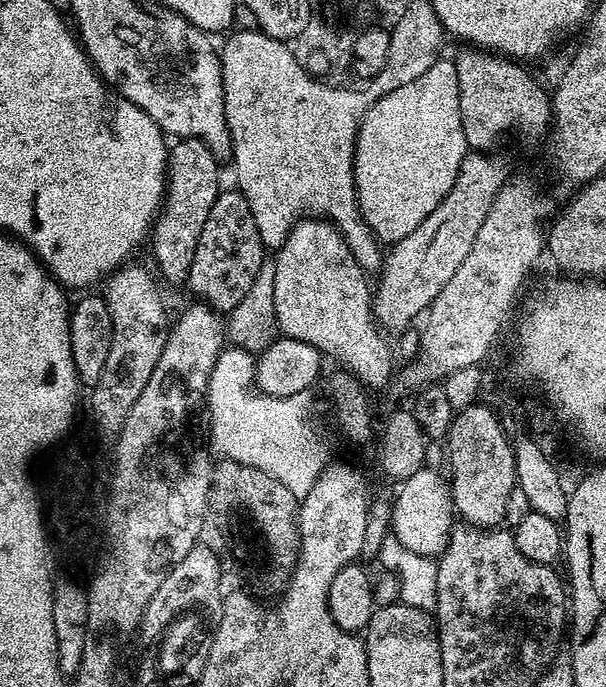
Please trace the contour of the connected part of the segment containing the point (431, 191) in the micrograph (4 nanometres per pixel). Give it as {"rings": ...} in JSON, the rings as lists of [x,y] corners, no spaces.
{"rings":[[[441,58],[422,78],[414,78],[414,82],[406,82],[406,86],[398,86],[398,90],[390,90],[390,94],[383,96],[360,124],[354,158],[358,206],[377,240],[391,246],[418,230],[442,198],[446,198],[450,186],[454,186],[454,178],[458,178],[460,164],[469,151],[458,110],[458,70],[451,59]]]}

